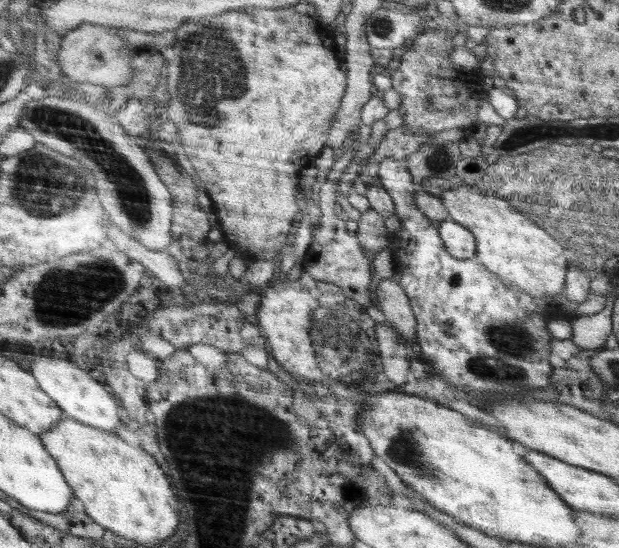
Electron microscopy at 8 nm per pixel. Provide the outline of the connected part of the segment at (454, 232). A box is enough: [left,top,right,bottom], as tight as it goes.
[440,220,476,259]

